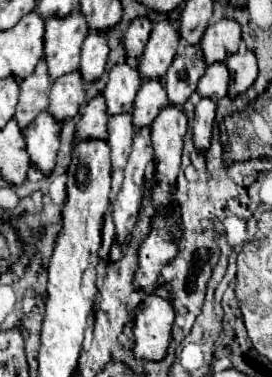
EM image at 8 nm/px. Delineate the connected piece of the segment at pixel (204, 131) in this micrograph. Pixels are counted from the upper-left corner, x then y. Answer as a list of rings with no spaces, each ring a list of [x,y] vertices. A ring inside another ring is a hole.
[[[202,97],[200,103],[196,105],[194,113],[194,143],[198,149],[206,149],[210,145],[210,135],[212,135],[212,125],[214,125],[214,109],[216,103],[210,97]]]

